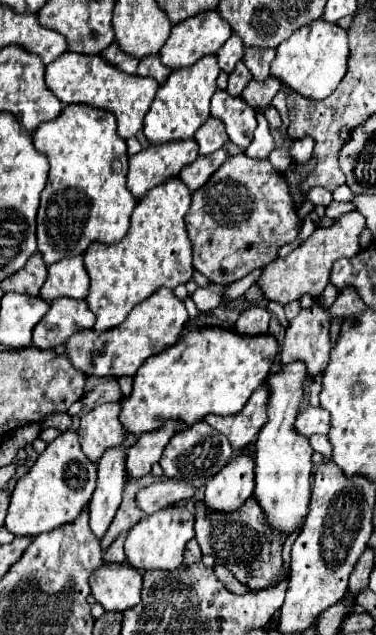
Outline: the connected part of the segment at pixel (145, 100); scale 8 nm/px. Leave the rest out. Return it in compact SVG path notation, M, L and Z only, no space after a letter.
M61 53L51 65L47 65L45 71L47 87L65 103L87 103L105 111L111 111L117 117L117 131L123 139L133 137L143 127L143 117L149 111L149 105L153 103L153 97L159 89L157 81L151 81L151 77L139 77L121 73L119 67L111 65L109 61L103 61L103 55L87 57L83 53Z

